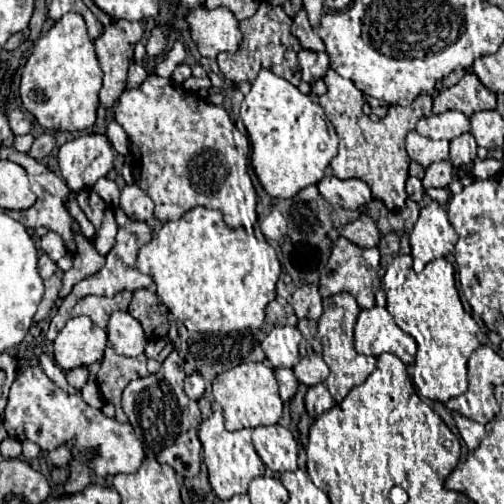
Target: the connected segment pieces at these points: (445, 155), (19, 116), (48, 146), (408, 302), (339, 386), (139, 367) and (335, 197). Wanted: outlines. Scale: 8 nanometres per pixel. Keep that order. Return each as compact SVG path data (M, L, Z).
M411 131L407 135L405 147L407 147L409 159L423 167L449 159L449 141L433 141L433 139L419 135L417 131Z
M15 109L11 115L9 115L9 125L11 125L11 131L15 135L27 135L33 127L33 121L31 117L25 113L25 111L19 111Z
M43 133L43 135L39 135L39 137L33 141L33 147L31 147L29 155L31 155L33 159L43 159L43 157L47 157L47 155L53 151L53 147L55 147L53 135Z
M397 255L387 267L381 288L385 291L387 311L419 347L413 371L419 395L447 403L451 397L467 391L467 361L481 345L483 333L459 299L453 265L445 259L435 259L421 273L415 273L411 255Z
M339 293L329 299L323 299L323 315L319 319L317 339L323 345L323 359L331 369L329 379L327 379L327 387L337 403L341 403L353 387L361 385L375 371L375 363L377 363L375 357L363 357L353 347L353 327L355 327L359 311L361 309L359 309L355 297L349 293Z
M107 345L103 359L105 361L101 363L99 373L97 373L97 385L103 393L103 399L115 407L117 411L115 419L119 423L125 423L127 415L123 415L123 409L121 409L121 391L129 385L129 381L149 375L148 358L145 355L121 357Z
M325 175L319 181L319 191L325 201L329 201L333 207L343 209L357 209L371 201L371 191L367 183L361 179L337 179L335 175Z

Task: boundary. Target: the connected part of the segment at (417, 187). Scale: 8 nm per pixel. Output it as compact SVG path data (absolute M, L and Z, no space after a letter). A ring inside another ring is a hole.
M411 177L409 183L407 183L407 195L413 199L413 201L421 201L421 195L423 195L423 187L421 187L421 181L417 177Z

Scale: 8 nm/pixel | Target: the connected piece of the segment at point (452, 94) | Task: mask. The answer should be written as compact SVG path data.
M467 71L467 75L447 91L441 91L433 99L433 113L443 111L461 111L463 115L471 117L483 109L495 109L495 95L477 79L475 73Z

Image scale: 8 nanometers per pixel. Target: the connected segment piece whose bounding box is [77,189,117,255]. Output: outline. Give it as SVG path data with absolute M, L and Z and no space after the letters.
M83 189L77 193L77 203L83 209L85 217L95 227L93 245L101 255L107 255L115 245L117 235L117 223L113 215L113 207L107 205L93 189Z

